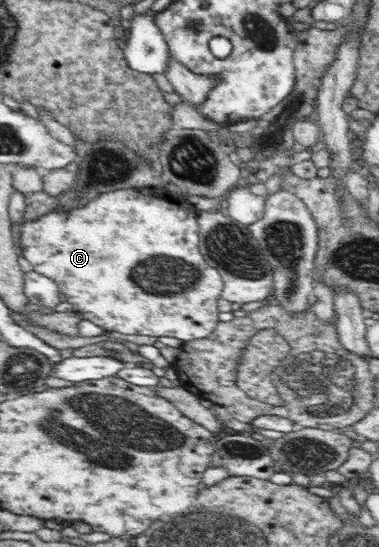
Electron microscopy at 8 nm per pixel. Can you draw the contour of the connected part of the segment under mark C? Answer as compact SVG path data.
M163 187L117 189L116 191L101 193L96 199L92 199L90 203L86 203L80 209L74 209L74 211L52 210L34 221L20 224L20 248L22 256L32 264L36 272L52 278L52 281L57 283L62 295L66 295L68 303L73 305L73 311L80 316L80 319L91 321L107 331L118 331L118 333L124 333L124 335L176 337L176 339L189 342L208 337L216 329L216 325L220 322L218 299L221 298L222 287L224 287L224 280L222 280L217 267L208 264L202 252L200 252L200 237L198 235L202 235L202 233L197 223L196 213L194 205L187 202L185 197L181 197L178 193L171 193Z

